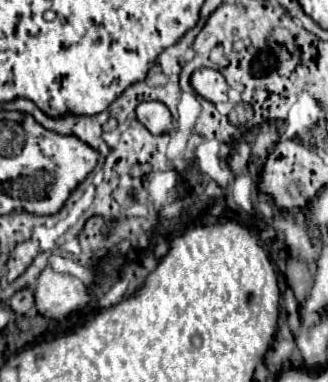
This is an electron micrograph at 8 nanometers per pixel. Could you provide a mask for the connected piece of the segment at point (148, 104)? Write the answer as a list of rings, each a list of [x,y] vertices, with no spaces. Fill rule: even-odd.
[[[143,101],[137,107],[137,119],[153,133],[163,135],[171,133],[173,129],[173,117],[169,109],[161,101]]]

